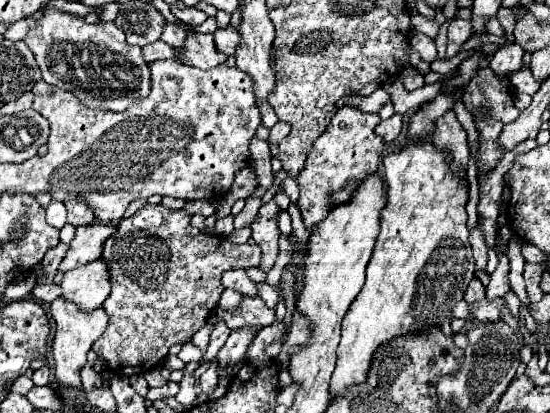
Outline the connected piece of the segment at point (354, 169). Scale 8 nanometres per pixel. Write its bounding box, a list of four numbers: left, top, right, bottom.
[297,107,385,233]

